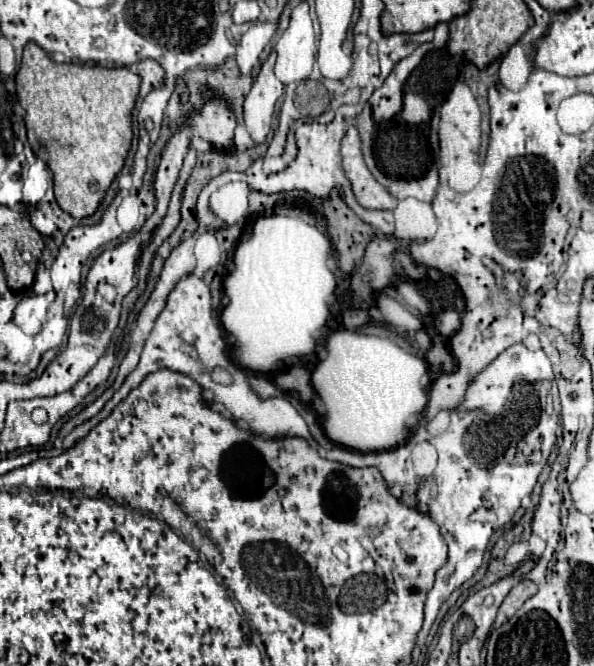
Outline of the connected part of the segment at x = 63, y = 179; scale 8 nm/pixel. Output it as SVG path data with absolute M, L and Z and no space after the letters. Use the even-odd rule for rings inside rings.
M28 43L16 85L18 101L26 109L28 141L54 173L60 209L76 219L92 215L130 151L132 109L140 77L128 67L54 63L38 45Z

